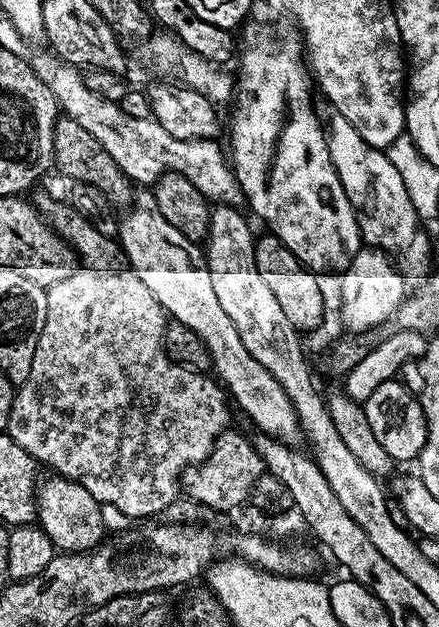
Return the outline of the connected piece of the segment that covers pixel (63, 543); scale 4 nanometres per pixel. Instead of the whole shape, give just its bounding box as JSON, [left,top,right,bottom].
[36,476,107,554]

